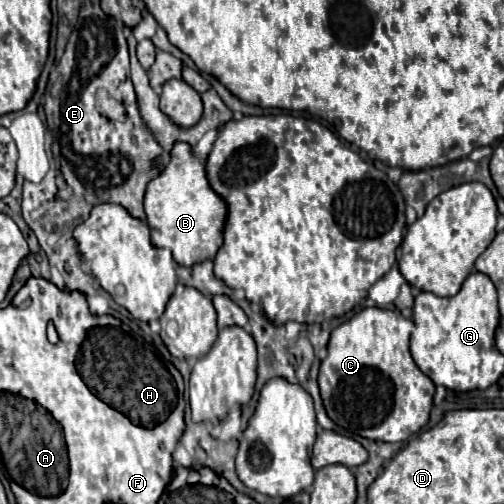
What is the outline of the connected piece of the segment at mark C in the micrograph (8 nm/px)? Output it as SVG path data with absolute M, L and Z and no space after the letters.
M368 307L332 331L328 343L328 357L320 365L318 383L324 407L336 425L366 439L380 439L392 443L406 441L428 423L434 383L416 367L410 355L408 341L412 329L414 323L402 317L398 311Z

